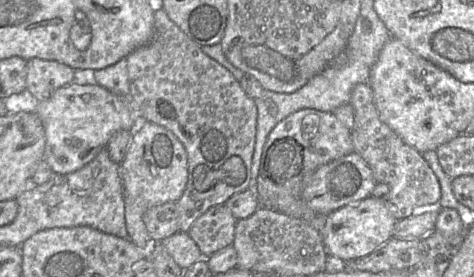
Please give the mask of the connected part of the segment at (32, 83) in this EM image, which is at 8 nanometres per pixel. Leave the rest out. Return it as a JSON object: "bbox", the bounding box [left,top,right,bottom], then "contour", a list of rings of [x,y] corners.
{"bbox":[27,58,74,101],"contour":[[[40,58],[27,60],[27,90],[39,101],[48,100],[54,92],[73,81],[74,69],[70,66]]]}

